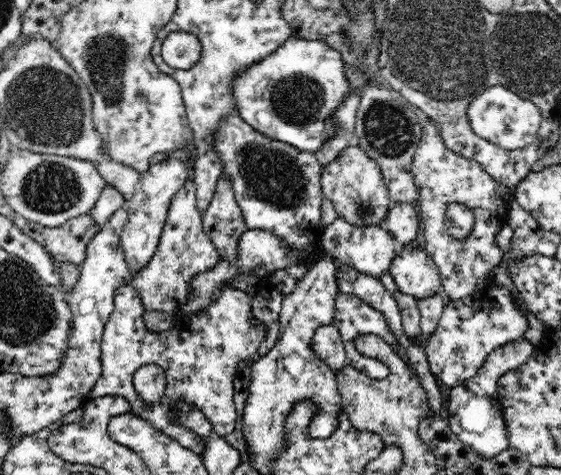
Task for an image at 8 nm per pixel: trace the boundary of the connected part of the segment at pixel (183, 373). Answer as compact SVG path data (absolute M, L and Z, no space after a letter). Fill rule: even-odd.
M127 284L115 289L114 311L104 324L100 342L101 378L91 389L88 401L105 396L125 398L133 413L201 456L204 454L204 440L187 427L173 423L169 408L180 401L191 403L211 421L215 435L224 437L233 432L237 418L233 403L234 374L241 362L247 361L257 353L259 344L267 334L267 327L264 323L251 323L254 315L249 295L231 286L223 289L210 311L197 312L191 316L179 314L174 325L160 333L147 330L143 324L144 312L141 297L135 288ZM144 364L160 366L166 376L165 394L155 405L143 403L137 397L133 384L133 373Z

